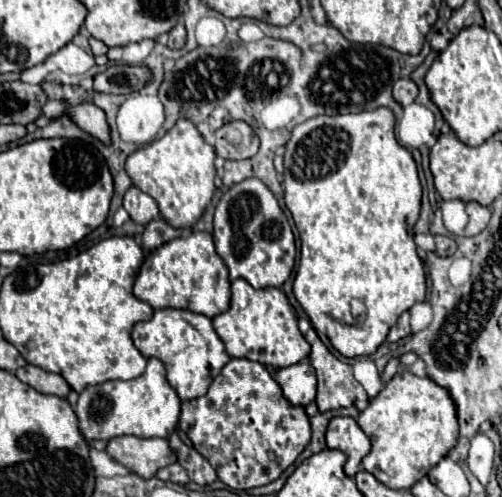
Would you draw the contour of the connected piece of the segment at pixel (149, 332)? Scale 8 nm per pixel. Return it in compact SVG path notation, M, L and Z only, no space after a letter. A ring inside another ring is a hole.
M156 310L150 320L138 322L134 326L132 340L144 358L158 358L164 362L168 382L180 400L194 400L198 396L204 396L214 376L218 376L218 372L230 362L222 340L212 328L212 320L190 310Z

